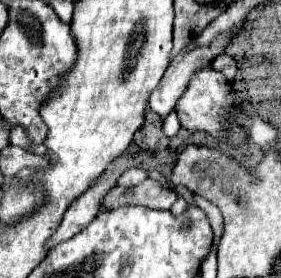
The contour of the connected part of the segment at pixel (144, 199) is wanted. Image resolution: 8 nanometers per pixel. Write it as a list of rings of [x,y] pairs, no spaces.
[[[144,179],[142,183],[134,187],[116,187],[106,195],[102,201],[102,209],[116,209],[120,205],[144,205],[150,209],[170,209],[172,203],[178,199],[178,193],[174,189],[164,189],[154,179]]]

